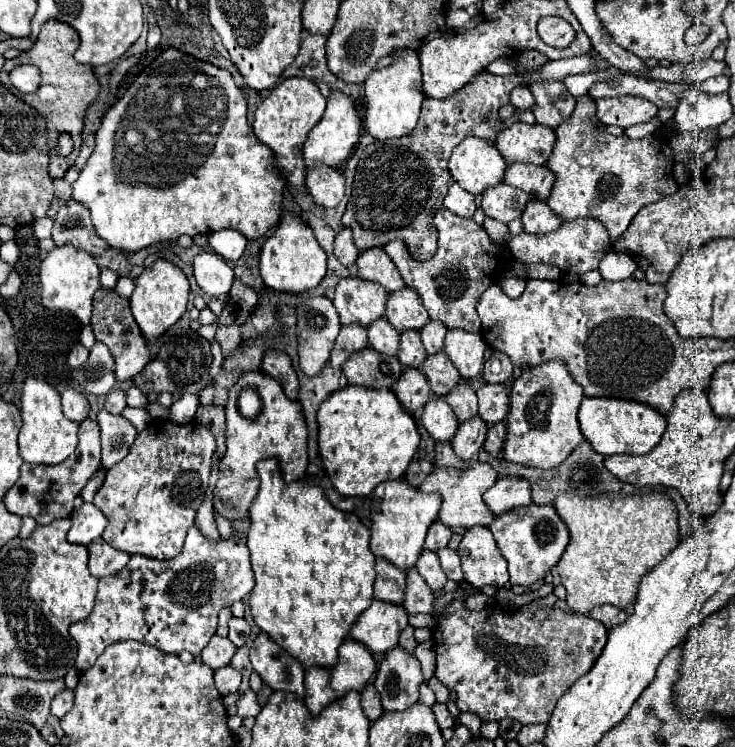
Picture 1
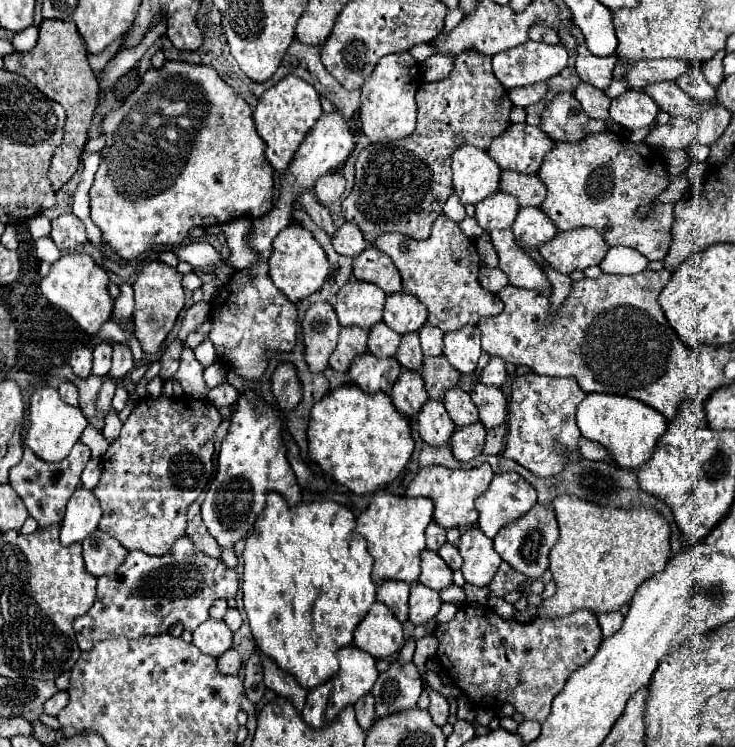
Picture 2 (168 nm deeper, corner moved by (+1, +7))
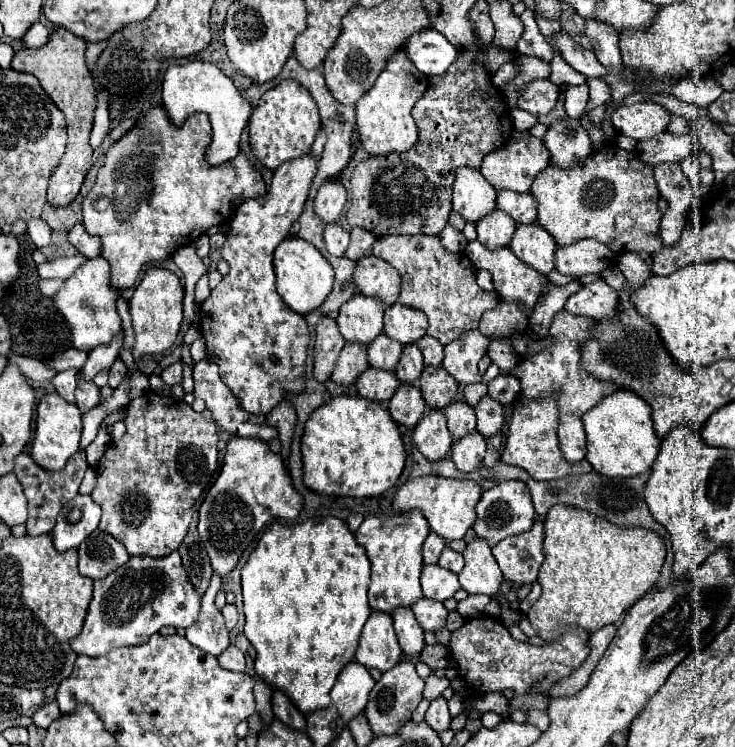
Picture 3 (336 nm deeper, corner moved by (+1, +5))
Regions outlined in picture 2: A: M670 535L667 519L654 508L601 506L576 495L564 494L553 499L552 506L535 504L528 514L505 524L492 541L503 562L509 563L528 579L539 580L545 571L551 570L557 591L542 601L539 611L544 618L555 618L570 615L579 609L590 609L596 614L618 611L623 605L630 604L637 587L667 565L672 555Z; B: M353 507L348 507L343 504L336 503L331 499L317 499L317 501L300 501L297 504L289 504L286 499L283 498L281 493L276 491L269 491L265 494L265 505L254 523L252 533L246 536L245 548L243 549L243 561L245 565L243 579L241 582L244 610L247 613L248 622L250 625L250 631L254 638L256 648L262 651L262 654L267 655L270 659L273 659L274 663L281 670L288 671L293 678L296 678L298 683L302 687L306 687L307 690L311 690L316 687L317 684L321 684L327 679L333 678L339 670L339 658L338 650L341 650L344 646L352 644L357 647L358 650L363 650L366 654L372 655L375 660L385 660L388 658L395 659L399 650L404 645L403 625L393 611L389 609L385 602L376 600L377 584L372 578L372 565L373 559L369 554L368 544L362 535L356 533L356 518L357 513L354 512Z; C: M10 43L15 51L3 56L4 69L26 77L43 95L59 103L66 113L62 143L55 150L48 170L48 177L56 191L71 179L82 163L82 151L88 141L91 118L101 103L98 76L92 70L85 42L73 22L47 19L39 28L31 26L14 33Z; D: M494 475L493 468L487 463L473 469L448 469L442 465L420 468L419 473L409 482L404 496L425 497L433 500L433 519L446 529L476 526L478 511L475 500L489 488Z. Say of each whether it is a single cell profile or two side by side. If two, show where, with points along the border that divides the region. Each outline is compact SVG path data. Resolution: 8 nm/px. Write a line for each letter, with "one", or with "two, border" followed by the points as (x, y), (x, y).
A: two, border (552, 506), (558, 527), (558, 538), (548, 555), (549, 568)
B: two, border (376, 600), (356, 625), (351, 639), (352, 643)
C: two, border (38, 28), (37, 39), (32, 49), (15, 51)
D: one

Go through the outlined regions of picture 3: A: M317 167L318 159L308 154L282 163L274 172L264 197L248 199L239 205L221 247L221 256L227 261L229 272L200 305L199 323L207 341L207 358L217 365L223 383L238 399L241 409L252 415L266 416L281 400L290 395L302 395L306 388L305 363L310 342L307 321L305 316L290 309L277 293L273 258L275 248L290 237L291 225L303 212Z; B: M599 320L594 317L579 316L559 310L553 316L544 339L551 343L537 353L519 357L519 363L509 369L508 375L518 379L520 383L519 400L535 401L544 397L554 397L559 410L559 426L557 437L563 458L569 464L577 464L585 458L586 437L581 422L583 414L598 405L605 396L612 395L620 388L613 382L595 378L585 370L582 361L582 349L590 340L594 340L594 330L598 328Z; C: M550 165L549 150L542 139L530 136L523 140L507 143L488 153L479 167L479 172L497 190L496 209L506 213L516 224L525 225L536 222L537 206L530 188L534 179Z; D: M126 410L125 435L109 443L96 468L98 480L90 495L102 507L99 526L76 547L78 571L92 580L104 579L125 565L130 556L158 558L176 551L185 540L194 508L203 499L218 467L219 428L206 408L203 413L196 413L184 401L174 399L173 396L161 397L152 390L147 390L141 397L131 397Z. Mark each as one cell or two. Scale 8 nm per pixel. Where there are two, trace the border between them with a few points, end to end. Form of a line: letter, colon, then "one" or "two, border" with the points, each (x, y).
A: one
B: one
C: two, border (497, 190), (505, 188), (516, 192), (529, 192)
D: two, border (98, 528), (112, 534), (130, 555)

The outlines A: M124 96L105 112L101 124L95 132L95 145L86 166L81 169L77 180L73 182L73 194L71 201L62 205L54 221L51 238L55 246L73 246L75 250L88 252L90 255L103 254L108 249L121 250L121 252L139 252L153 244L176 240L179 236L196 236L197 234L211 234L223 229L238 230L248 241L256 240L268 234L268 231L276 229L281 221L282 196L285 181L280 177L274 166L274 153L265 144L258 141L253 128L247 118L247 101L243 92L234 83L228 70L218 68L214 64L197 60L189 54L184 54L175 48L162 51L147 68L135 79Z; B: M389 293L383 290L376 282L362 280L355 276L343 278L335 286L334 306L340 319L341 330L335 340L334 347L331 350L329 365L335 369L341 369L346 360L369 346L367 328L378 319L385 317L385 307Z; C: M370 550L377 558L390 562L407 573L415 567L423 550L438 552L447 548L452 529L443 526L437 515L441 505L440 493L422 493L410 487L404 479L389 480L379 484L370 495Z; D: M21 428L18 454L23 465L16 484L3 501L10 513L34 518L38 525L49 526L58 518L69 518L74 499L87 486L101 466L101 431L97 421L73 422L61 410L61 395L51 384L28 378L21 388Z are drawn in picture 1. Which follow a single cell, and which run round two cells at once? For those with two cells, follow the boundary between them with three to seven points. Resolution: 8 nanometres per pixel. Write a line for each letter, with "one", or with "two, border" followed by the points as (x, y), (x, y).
A: two, border (72, 200), (81, 203), (88, 210), (95, 232), (109, 248)
B: two, border (341, 326), (359, 324), (366, 329)
C: two, border (436, 518), (427, 530), (423, 542), (424, 548)
D: two, border (80, 423), (77, 430), (78, 441), (75, 448), (59, 464), (23, 463)

